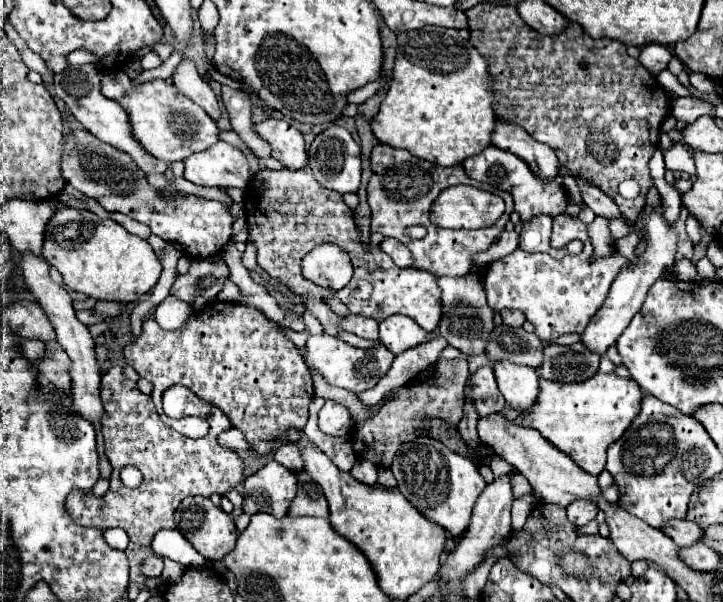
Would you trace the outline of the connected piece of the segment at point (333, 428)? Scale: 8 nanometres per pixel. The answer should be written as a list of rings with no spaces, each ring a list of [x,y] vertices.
[[[326,400],[326,404],[320,410],[320,430],[332,436],[348,436],[352,428],[354,422],[350,410],[344,404]]]

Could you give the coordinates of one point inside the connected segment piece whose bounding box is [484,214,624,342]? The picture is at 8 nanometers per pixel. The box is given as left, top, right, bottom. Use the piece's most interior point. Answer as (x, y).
(584, 281)

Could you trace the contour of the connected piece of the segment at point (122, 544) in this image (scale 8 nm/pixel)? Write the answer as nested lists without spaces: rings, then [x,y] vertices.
[[[108,528],[108,530],[104,530],[102,532],[102,536],[104,536],[104,540],[112,546],[112,548],[118,548],[118,550],[126,550],[126,546],[128,546],[128,536],[126,536],[126,532],[122,530],[122,528]]]

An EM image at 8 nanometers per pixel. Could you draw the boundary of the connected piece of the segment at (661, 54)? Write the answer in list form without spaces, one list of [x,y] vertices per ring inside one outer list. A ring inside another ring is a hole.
[[[648,44],[640,50],[640,56],[638,56],[638,62],[650,72],[650,74],[660,74],[668,62],[672,58],[672,52],[666,48],[666,46],[658,46],[658,44]]]

